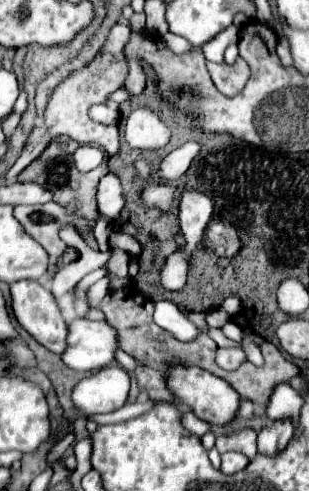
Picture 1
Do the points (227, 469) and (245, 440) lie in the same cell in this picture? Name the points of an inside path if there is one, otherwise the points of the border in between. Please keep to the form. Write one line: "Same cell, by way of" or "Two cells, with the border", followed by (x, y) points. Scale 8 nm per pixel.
Two cells, with the border (221, 454), (227, 452), (243, 453), (243, 456), (248, 457), (249, 462)

